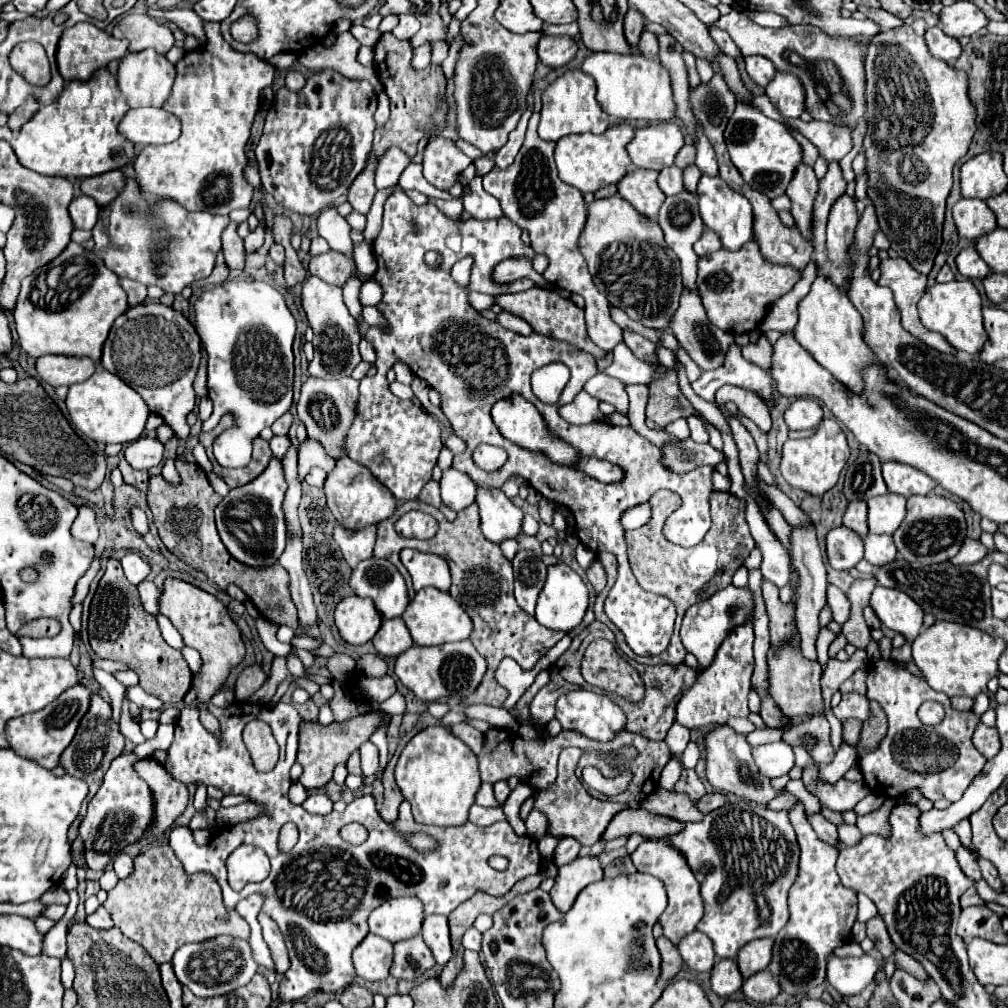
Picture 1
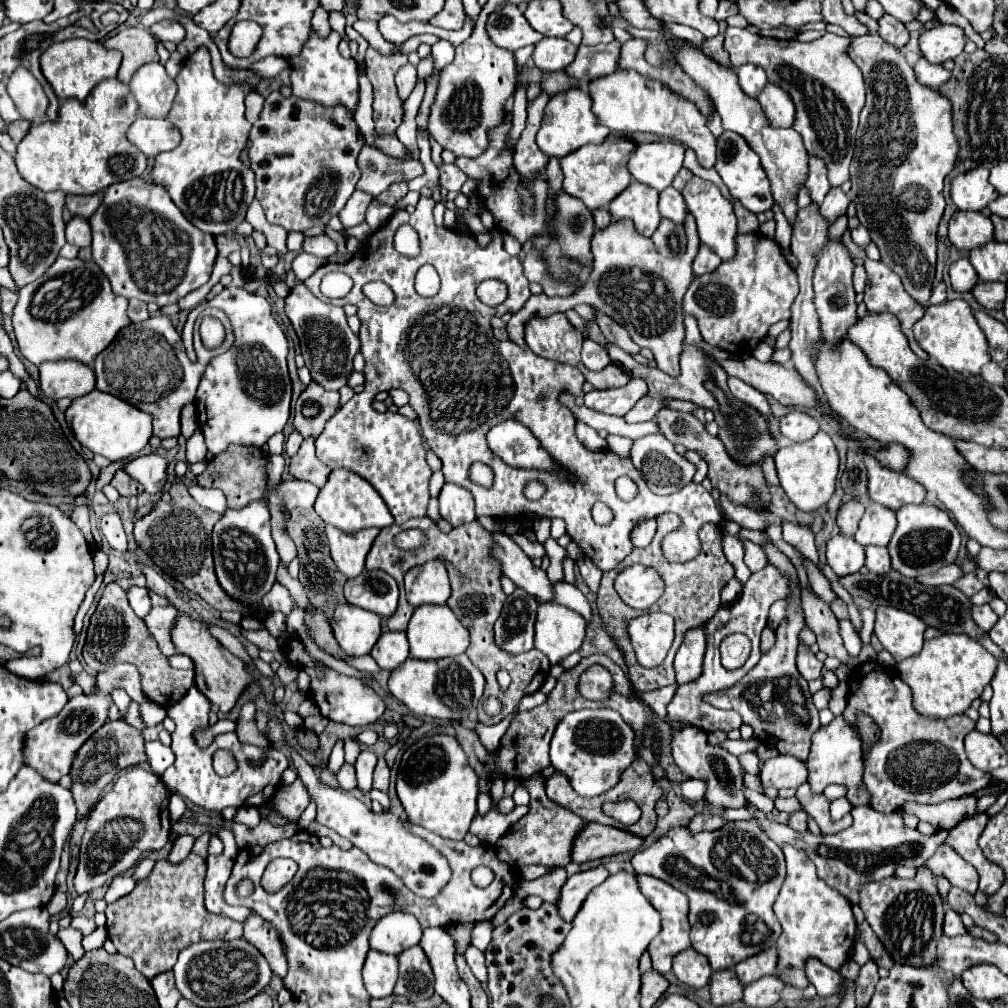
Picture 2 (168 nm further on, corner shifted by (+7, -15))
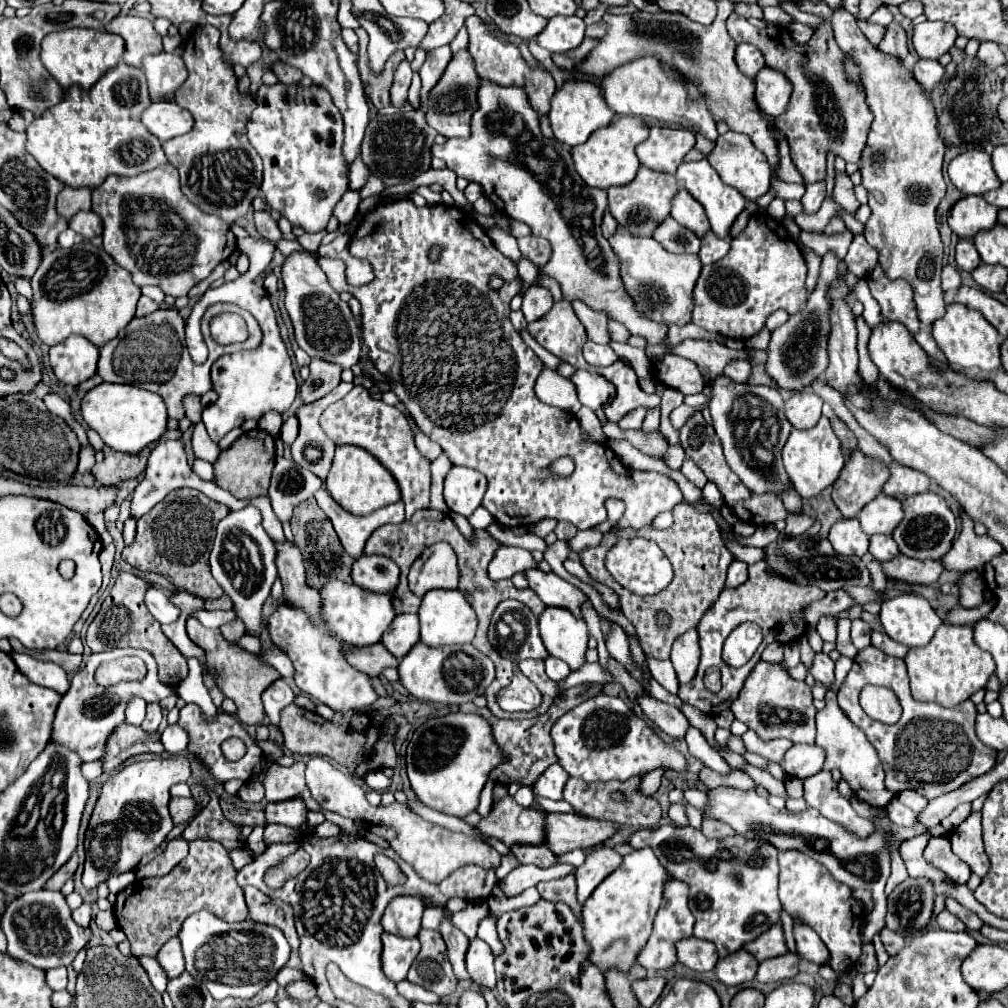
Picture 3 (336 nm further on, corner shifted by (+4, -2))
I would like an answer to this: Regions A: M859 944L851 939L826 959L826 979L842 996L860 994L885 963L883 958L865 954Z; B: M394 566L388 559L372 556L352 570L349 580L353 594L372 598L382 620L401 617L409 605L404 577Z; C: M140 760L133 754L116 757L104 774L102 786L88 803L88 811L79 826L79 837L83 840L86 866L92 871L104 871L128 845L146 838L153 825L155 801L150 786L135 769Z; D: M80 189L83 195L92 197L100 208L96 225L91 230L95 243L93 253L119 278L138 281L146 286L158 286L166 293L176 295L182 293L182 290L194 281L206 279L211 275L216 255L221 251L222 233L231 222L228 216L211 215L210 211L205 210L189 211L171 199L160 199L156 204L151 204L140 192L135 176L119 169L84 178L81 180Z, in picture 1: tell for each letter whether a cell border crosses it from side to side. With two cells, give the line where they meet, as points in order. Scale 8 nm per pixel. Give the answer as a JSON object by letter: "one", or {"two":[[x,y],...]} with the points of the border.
{"A":{"two":[[833,954],[842,957],[864,954]]},"B":"one","C":"one","D":{"two":[[126,173],[123,188],[110,202],[100,208]]}}

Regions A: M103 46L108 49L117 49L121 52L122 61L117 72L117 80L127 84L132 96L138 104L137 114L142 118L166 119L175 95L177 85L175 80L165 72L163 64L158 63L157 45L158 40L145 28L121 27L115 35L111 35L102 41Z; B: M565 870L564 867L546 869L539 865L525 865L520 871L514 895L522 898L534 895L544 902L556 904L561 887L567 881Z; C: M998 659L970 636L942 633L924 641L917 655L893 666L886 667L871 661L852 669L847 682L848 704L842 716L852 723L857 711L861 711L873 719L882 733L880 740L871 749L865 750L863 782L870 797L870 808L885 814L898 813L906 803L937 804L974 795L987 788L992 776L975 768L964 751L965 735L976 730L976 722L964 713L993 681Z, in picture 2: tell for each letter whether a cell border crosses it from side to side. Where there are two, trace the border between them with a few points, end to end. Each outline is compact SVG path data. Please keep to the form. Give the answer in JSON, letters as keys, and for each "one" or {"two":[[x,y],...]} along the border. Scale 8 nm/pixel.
{"A":{"two":[[156,62],[143,63],[131,75],[128,85]]},"B":{"two":[[548,870],[529,880],[520,876]]},"C":{"two":[[893,666],[896,674],[909,687],[913,706],[922,715],[944,718],[963,714]]}}

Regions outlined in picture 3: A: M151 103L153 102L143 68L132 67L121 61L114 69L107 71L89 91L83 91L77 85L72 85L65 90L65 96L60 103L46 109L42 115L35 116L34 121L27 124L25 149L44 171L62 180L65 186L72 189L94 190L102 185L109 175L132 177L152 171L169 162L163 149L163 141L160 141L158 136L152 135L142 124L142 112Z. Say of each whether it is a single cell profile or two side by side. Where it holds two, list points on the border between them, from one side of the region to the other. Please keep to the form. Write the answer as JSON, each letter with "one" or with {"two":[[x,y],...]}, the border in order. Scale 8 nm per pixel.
{"A":"one"}

